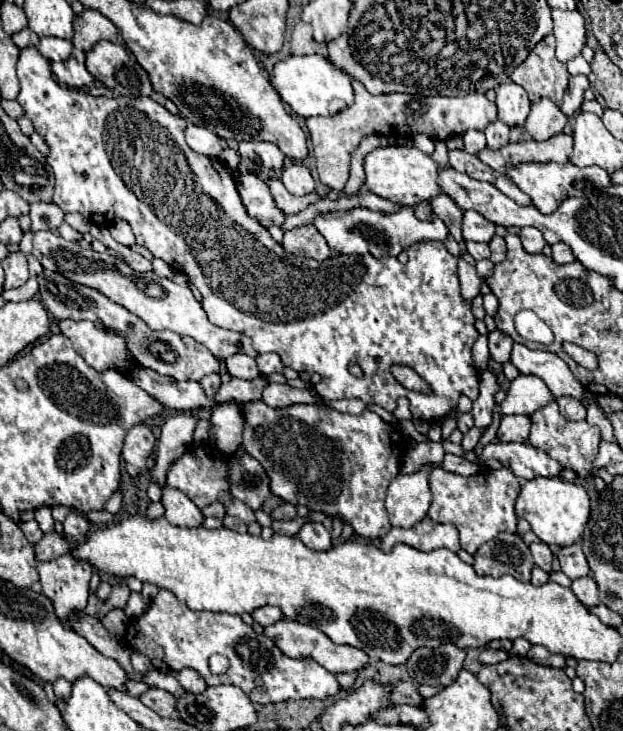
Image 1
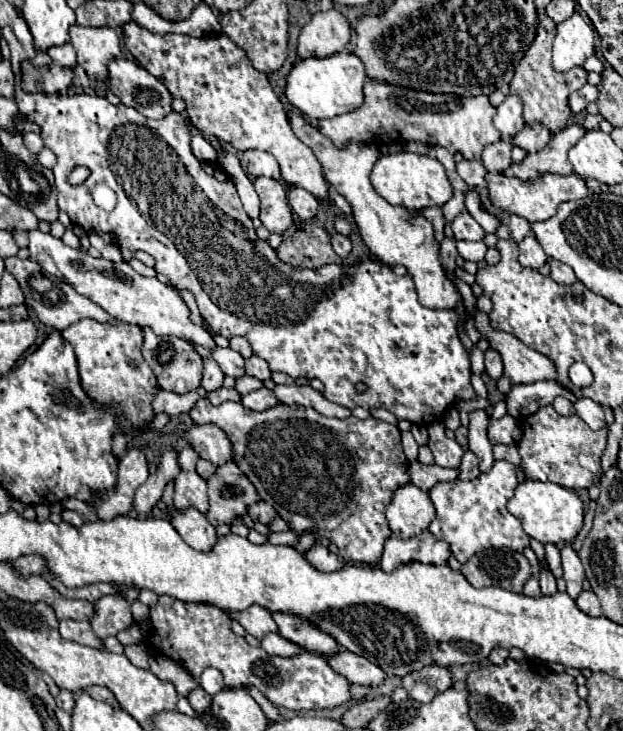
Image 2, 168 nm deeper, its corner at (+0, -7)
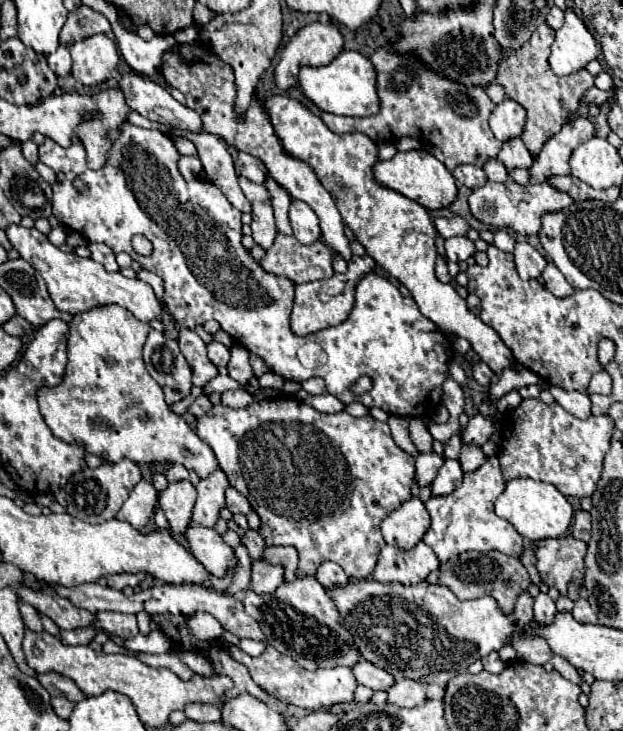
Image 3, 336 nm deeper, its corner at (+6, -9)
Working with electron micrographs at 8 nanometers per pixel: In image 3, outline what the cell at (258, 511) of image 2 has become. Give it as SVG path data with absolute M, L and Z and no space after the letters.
M229 487L225 491L225 503L227 503L227 509L231 513L243 513L243 515L247 515L251 511L249 501L245 501L245 497L241 493L237 493L237 489L233 489L233 487Z

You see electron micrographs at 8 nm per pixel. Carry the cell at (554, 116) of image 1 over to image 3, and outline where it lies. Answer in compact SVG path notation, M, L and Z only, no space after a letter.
M519 137L505 141L495 159L497 159L499 163L503 163L507 171L517 169L517 167L529 169L529 167L533 165L533 157L529 155L529 151L525 149L525 145L523 145L523 141L521 141Z

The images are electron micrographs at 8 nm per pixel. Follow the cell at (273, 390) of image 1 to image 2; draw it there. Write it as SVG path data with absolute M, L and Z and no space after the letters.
M261 387L253 393L247 393L243 395L241 403L253 411L265 411L265 409L271 409L275 405L279 405L279 399L273 395L273 391L269 391L267 387Z

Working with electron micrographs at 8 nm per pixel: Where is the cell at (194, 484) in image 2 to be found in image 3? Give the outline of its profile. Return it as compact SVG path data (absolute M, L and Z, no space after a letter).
M189 481L169 483L169 487L159 493L159 507L163 509L169 521L169 531L173 535L177 537L185 535L195 499L197 499L197 491Z

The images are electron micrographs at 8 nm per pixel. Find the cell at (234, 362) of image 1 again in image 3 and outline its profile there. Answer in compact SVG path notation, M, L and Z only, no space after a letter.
M211 341L207 345L207 355L213 361L213 365L217 365L219 369L225 369L229 363L229 349L219 341Z

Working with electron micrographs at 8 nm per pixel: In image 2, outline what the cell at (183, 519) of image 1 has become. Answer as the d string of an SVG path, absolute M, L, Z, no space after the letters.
M193 507L175 511L171 515L171 525L181 535L181 539L187 545L195 547L197 551L209 551L211 543L215 543L215 539L217 539L215 527L207 521L207 517L203 513L199 513Z

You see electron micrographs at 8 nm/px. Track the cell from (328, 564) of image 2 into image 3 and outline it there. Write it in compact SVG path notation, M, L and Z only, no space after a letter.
M323 563L319 569L317 569L317 581L325 587L325 589L333 589L333 587L341 587L341 585L347 585L349 583L349 577L345 575L345 571L337 565L337 563Z

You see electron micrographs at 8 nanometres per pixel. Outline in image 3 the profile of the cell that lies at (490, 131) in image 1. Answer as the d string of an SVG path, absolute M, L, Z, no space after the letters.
M487 161L485 163L485 167L483 167L483 171L485 171L485 175L487 175L487 179L489 181L497 181L497 183L505 183L507 181L507 169L499 163L499 161Z

